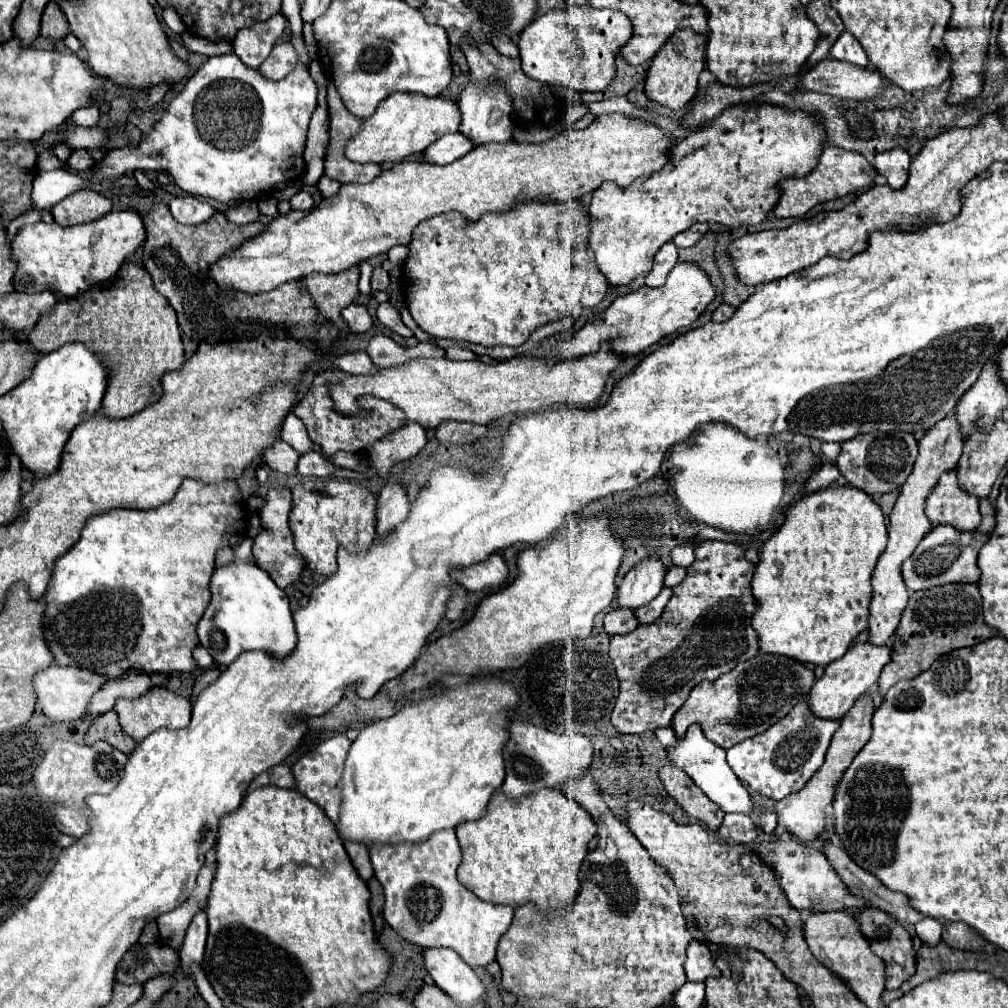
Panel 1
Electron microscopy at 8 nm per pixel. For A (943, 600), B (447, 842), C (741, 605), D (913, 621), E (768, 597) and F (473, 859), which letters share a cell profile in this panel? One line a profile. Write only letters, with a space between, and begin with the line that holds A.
A D
B
C
E
F

